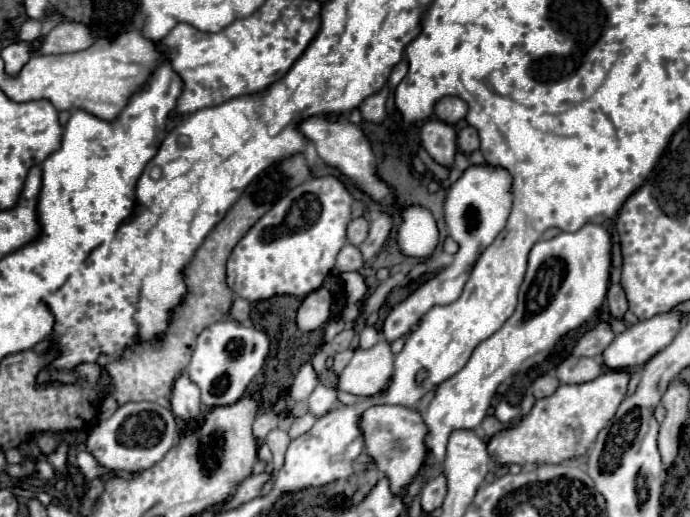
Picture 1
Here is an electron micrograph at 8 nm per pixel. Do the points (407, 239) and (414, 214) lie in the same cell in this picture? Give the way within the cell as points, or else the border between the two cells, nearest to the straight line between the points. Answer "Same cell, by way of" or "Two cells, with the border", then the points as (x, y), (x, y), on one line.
Same cell, by way of (410, 227)

